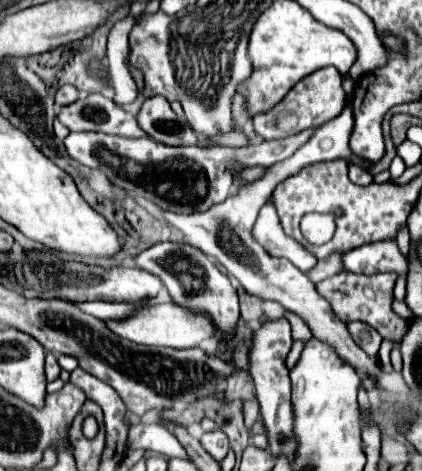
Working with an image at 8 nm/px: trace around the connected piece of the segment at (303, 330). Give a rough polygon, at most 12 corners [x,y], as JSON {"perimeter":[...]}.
{"perimeter":[[286,312],[292,324],[292,338],[308,342],[312,338],[310,328],[300,316]]}

